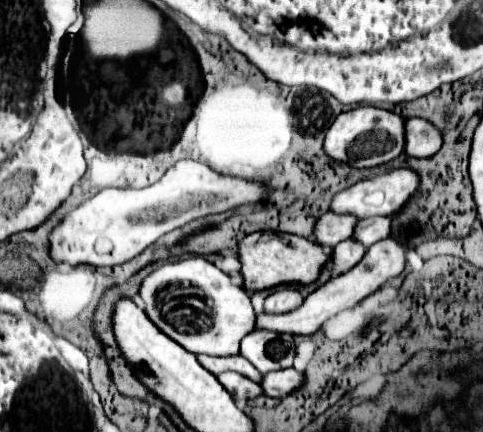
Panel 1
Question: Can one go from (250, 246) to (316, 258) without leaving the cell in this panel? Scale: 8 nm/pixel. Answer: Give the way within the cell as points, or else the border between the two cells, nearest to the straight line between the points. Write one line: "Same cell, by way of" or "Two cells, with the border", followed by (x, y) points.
Same cell, by way of (281, 262)

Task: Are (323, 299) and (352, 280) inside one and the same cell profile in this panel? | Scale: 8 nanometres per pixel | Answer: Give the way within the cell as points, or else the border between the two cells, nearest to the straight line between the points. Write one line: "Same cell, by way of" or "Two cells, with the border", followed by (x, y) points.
Same cell, by way of (337, 288)

